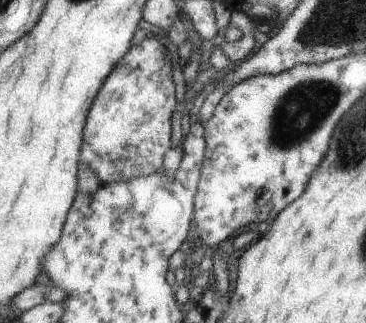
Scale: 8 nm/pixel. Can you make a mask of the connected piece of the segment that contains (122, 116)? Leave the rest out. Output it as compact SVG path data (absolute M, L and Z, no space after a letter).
M146 35L138 45L131 47L107 75L104 85L94 99L94 107L87 112L82 131L80 166L94 171L102 184L120 183L138 179L142 175L154 175L164 163L166 151L172 147L172 112L176 106L176 87L172 80L172 61L166 55L166 46L154 35Z

